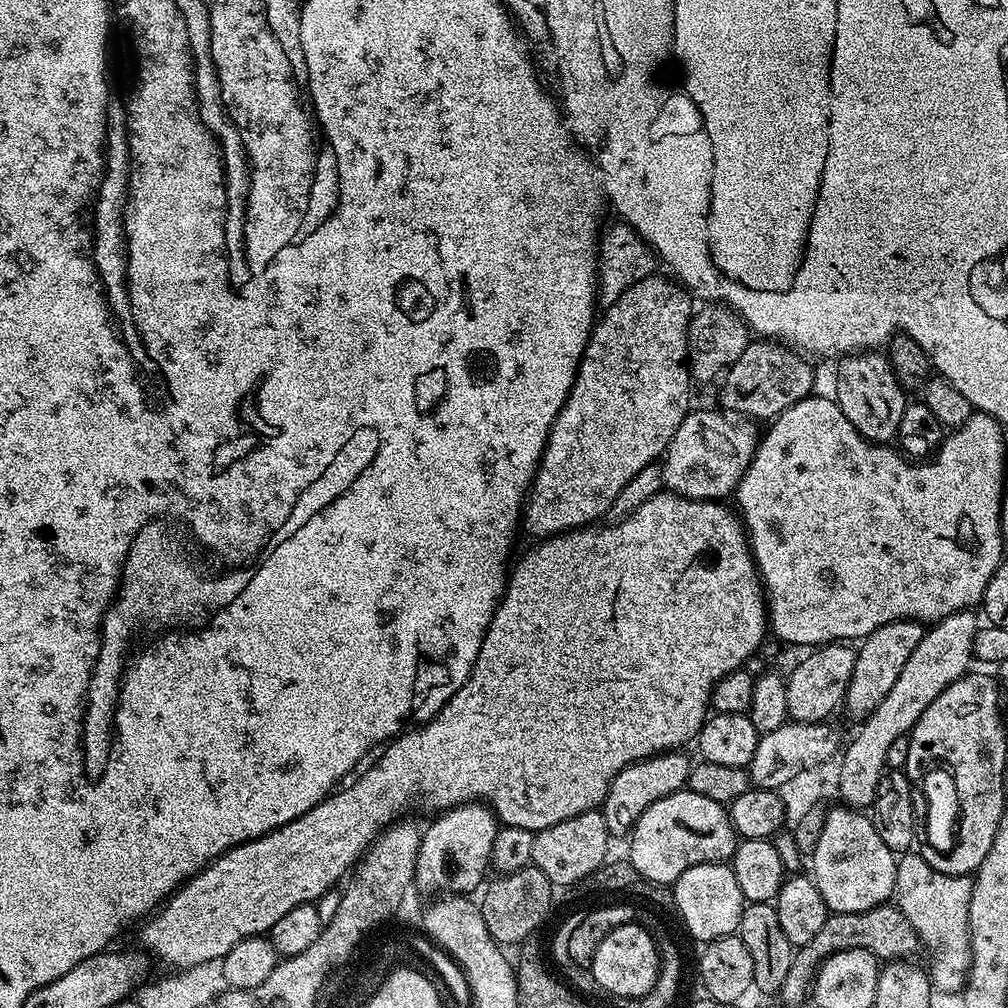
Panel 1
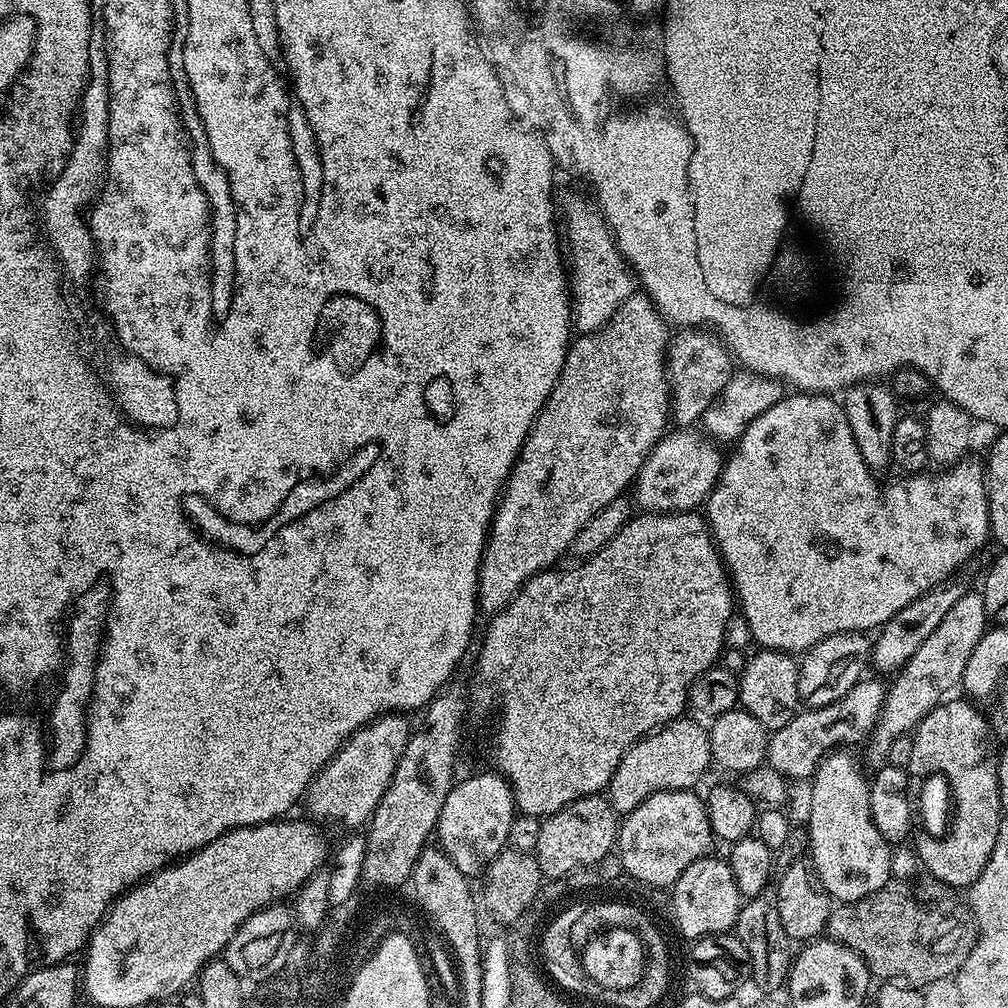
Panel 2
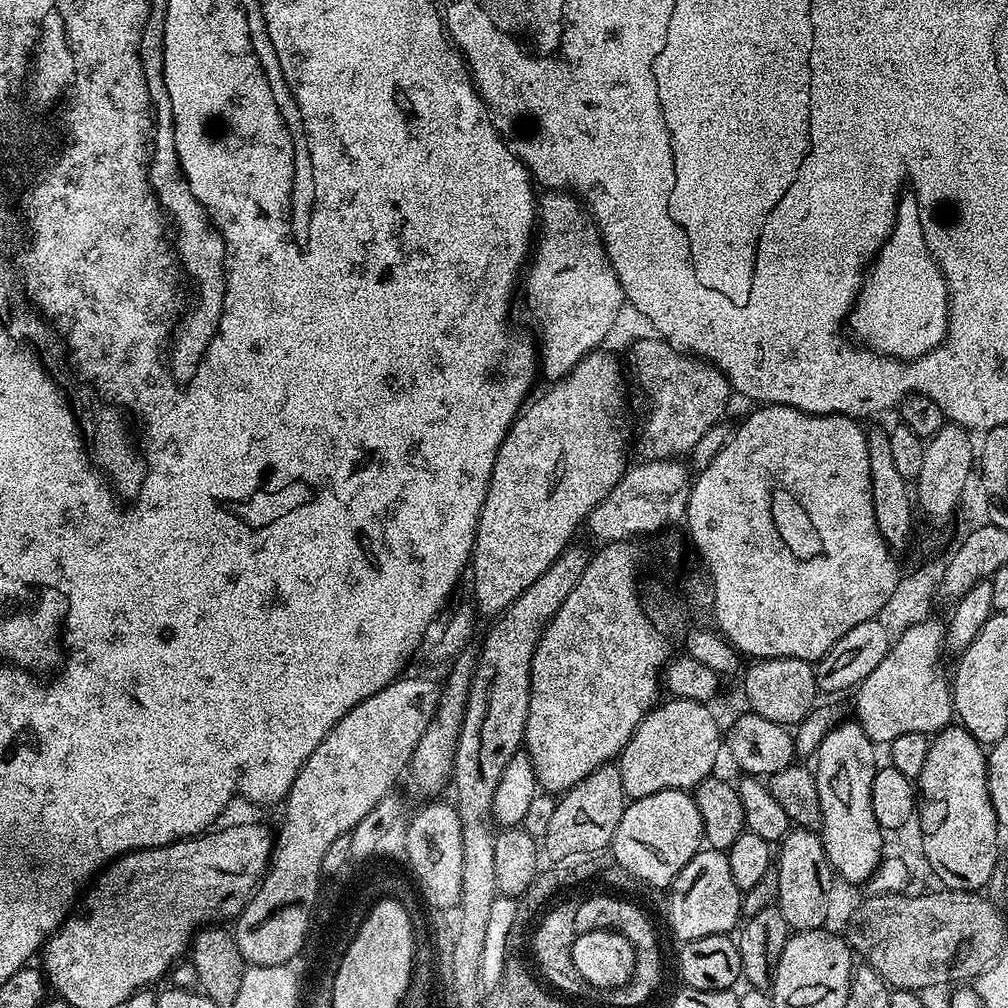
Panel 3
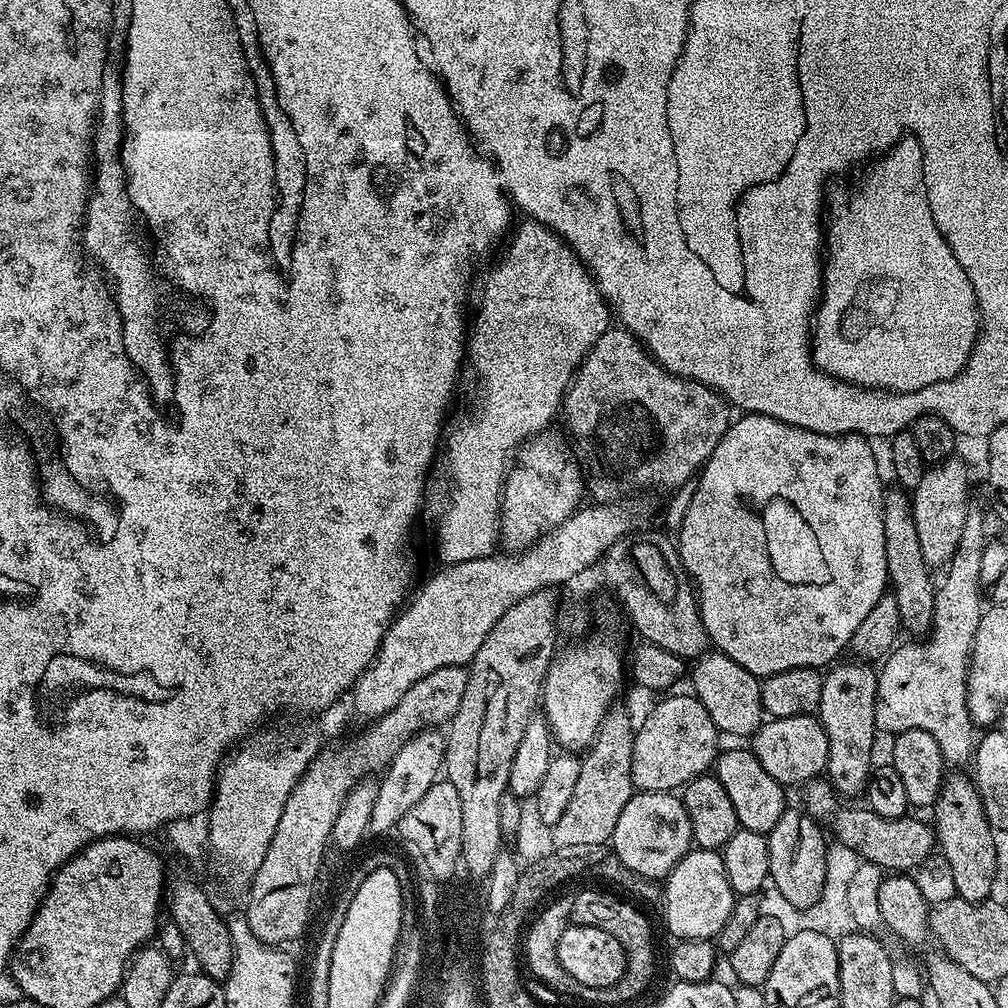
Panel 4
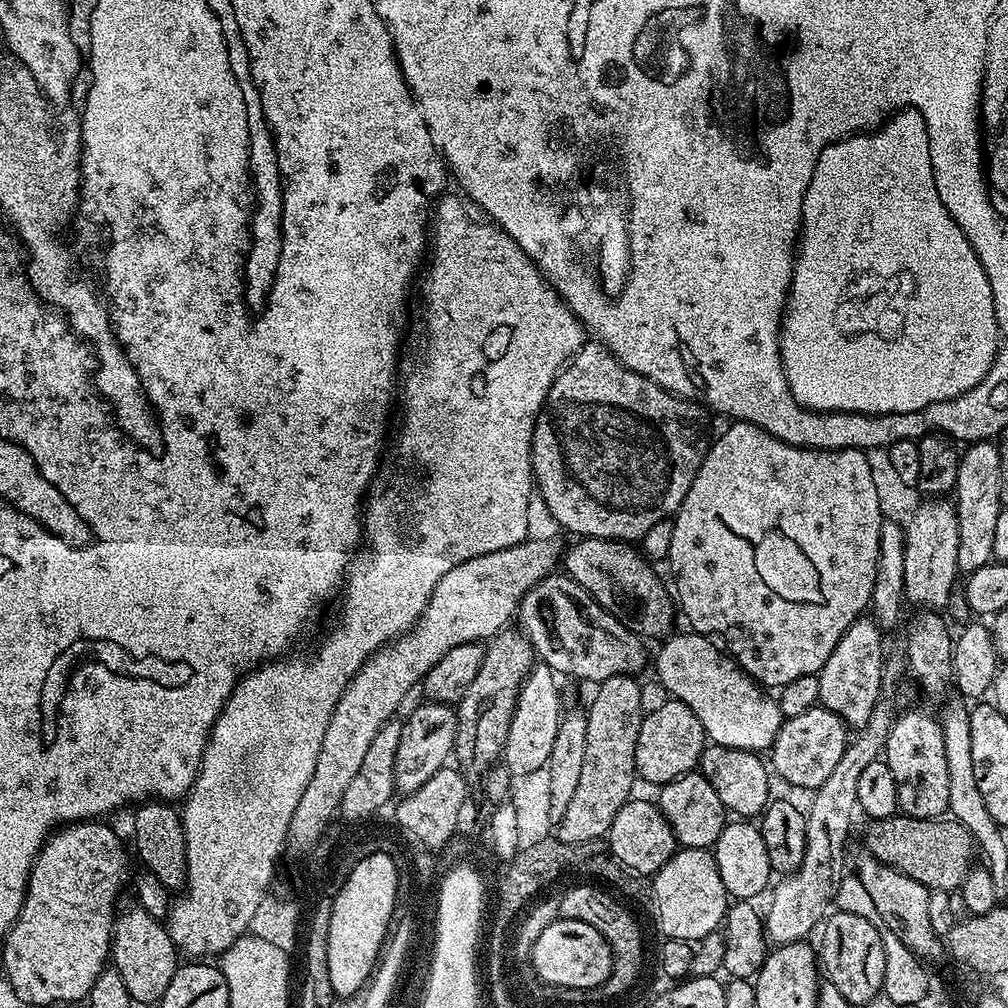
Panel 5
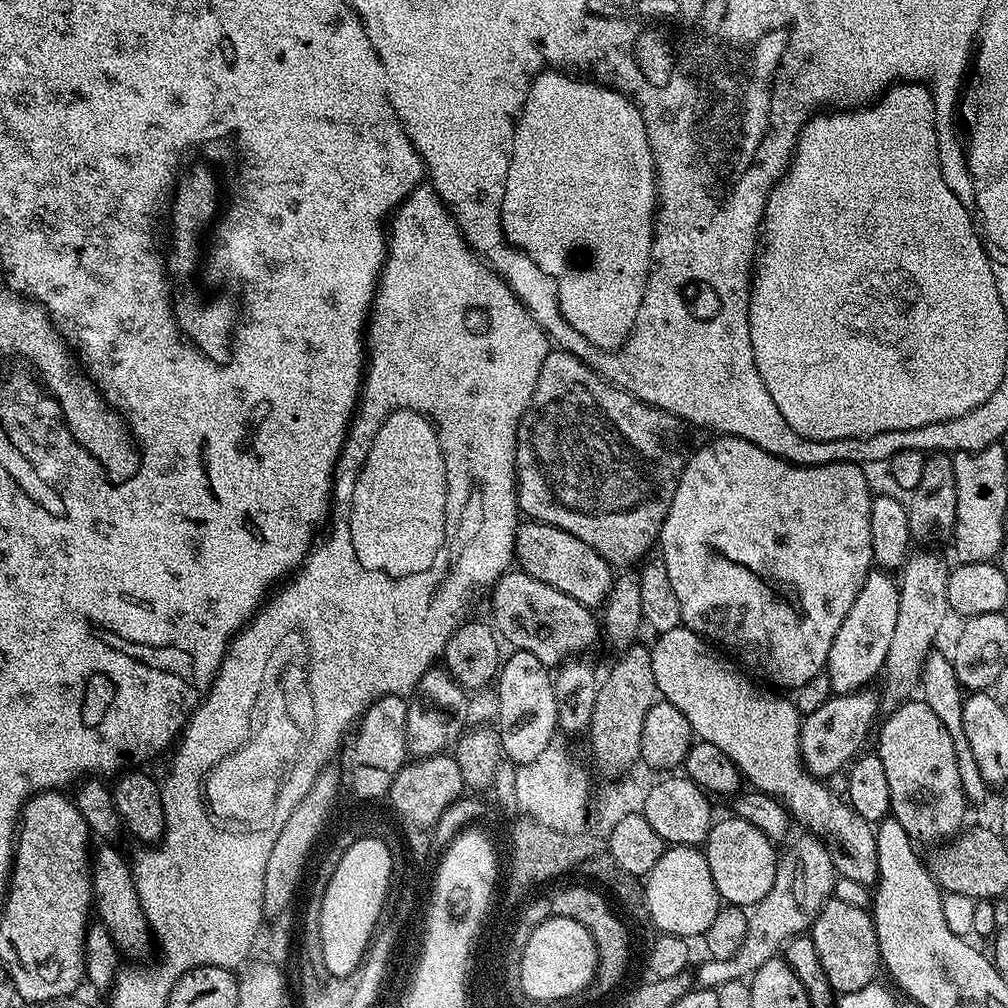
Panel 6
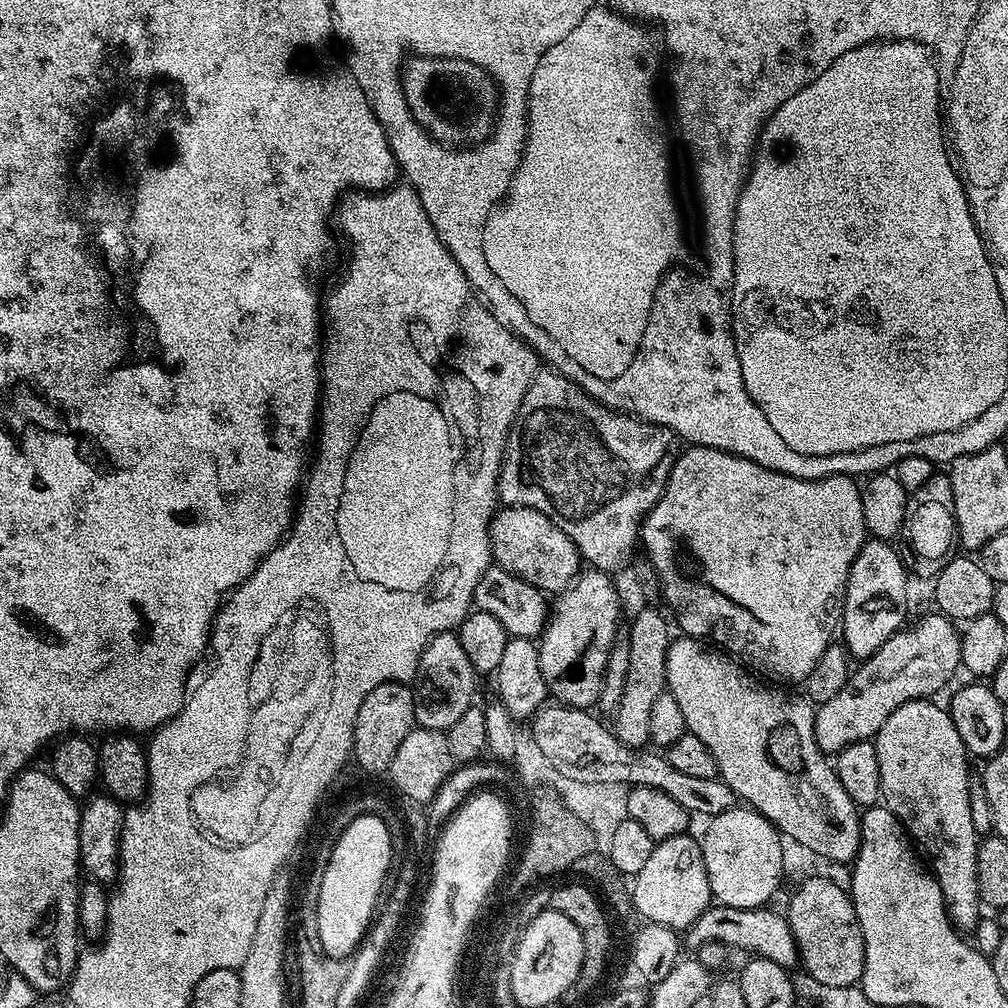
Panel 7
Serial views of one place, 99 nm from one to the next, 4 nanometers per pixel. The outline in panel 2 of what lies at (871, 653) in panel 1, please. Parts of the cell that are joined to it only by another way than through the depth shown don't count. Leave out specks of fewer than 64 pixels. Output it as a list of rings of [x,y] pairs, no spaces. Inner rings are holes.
[[[960,579],[945,580],[940,587],[923,592],[910,602],[910,606],[898,610],[898,614],[894,614],[894,618],[890,618],[890,622],[886,622],[884,627],[875,633],[870,661],[873,669],[895,674],[904,667],[904,663],[911,658],[914,650],[918,650],[918,646],[922,646],[922,642],[926,642],[930,634],[934,634],[934,630],[942,623],[942,618],[946,618],[946,613],[954,607],[954,602],[958,602],[958,598],[962,598],[970,591],[970,584]]]

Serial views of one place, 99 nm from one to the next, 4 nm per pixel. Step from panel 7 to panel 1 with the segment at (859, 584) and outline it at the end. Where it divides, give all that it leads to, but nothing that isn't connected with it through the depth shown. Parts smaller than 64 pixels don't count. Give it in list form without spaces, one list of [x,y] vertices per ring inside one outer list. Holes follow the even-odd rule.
[[[839,807],[825,811],[822,838],[810,858],[810,876],[829,913],[858,914],[893,899],[898,856],[878,838],[878,830],[863,811]]]

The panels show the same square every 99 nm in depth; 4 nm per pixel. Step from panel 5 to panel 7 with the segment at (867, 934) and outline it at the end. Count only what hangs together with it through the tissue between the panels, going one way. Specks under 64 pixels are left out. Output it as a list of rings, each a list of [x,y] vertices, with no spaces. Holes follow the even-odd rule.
[[[813,874],[797,886],[788,904],[786,919],[800,951],[800,964],[808,971],[808,980],[822,982],[822,986],[859,985],[866,962],[866,946],[847,891],[822,875]]]

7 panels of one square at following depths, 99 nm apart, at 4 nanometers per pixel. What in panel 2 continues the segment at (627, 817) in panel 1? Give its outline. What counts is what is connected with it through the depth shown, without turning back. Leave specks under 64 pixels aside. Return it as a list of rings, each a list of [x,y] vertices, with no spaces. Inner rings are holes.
[[[688,719],[671,720],[663,728],[649,732],[634,746],[630,746],[626,754],[622,754],[618,770],[614,770],[606,789],[608,800],[616,813],[632,812],[655,792],[682,792],[697,787],[695,784],[703,778],[713,758],[708,728]]]

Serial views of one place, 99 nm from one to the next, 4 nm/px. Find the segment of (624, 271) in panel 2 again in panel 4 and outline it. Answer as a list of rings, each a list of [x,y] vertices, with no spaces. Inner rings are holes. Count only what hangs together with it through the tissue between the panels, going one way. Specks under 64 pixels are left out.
[[[531,218],[525,219],[524,222],[525,224],[520,229],[517,227],[511,233],[504,257],[501,258],[500,264],[494,265],[489,270],[488,277],[485,278],[484,285],[480,288],[480,309],[477,310],[473,320],[471,317],[470,331],[466,336],[466,375],[462,380],[462,392],[464,388],[464,396],[468,399],[468,409],[465,410],[464,417],[457,424],[452,424],[447,429],[447,436],[488,436],[488,444],[513,444],[519,449],[520,445],[529,438],[543,433],[540,431],[551,422],[552,415],[555,412],[557,415],[561,411],[564,394],[567,392],[573,376],[576,375],[576,369],[584,361],[584,355],[592,349],[592,344],[598,342],[600,335],[610,326],[610,309],[596,289],[588,269],[576,259],[572,249],[567,247],[548,225],[539,224],[537,220]]]

